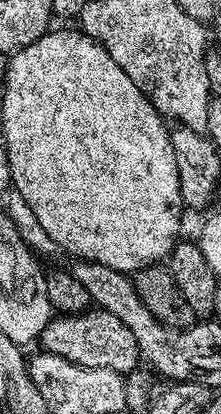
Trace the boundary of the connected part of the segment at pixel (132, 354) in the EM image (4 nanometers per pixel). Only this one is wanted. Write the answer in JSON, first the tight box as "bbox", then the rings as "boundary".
{"bbox":[41,306,141,374],"boundary":[[[92,306],[75,316],[56,315],[45,326],[41,348],[42,351],[51,352],[77,366],[108,368],[120,374],[134,372],[141,364],[137,338],[133,338],[129,326],[125,326],[125,322],[117,318],[117,314],[109,314],[98,306]]]}

